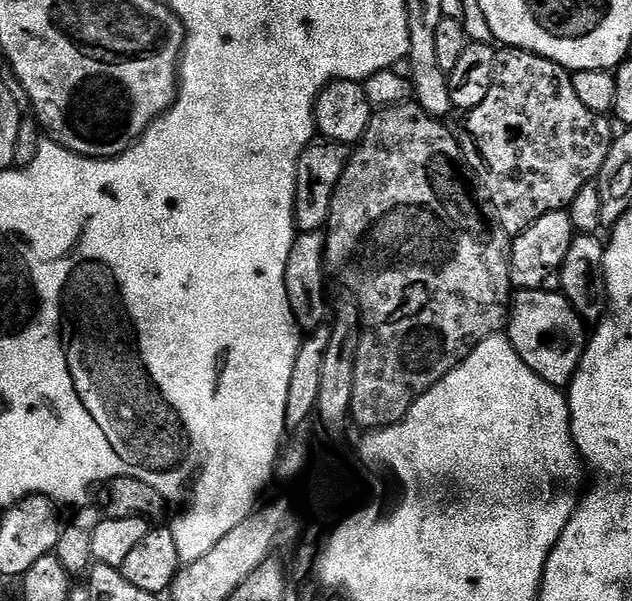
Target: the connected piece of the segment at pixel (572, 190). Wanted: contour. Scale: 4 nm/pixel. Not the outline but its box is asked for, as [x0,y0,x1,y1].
[458,47,614,238]

